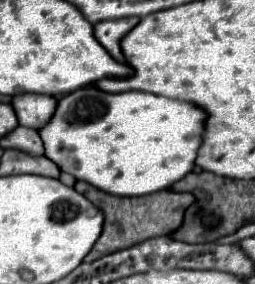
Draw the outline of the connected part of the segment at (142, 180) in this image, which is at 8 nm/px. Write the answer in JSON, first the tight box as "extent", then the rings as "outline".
{"extent":[38,86,204,196],"outline":[[[86,86],[62,96],[54,116],[48,120],[46,128],[42,126],[42,130],[38,130],[38,134],[44,142],[44,156],[54,160],[62,172],[114,196],[144,196],[166,190],[192,172],[196,148],[202,140],[202,120],[204,112],[194,108],[194,104],[146,92],[108,94],[96,86]]]}

